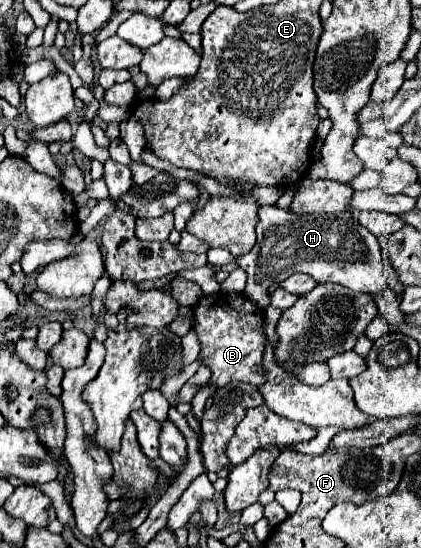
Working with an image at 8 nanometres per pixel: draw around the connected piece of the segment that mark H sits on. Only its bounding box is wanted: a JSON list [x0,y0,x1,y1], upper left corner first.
[235,204,387,308]

